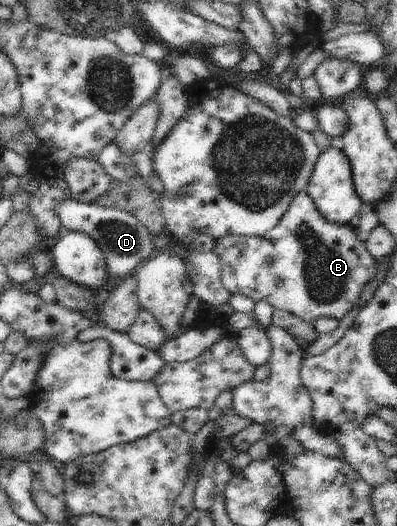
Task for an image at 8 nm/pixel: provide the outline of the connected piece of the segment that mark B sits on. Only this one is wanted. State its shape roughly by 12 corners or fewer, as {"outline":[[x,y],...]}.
{"outline":[[306,190],[216,243],[230,293],[309,324],[357,305],[378,259]]}

